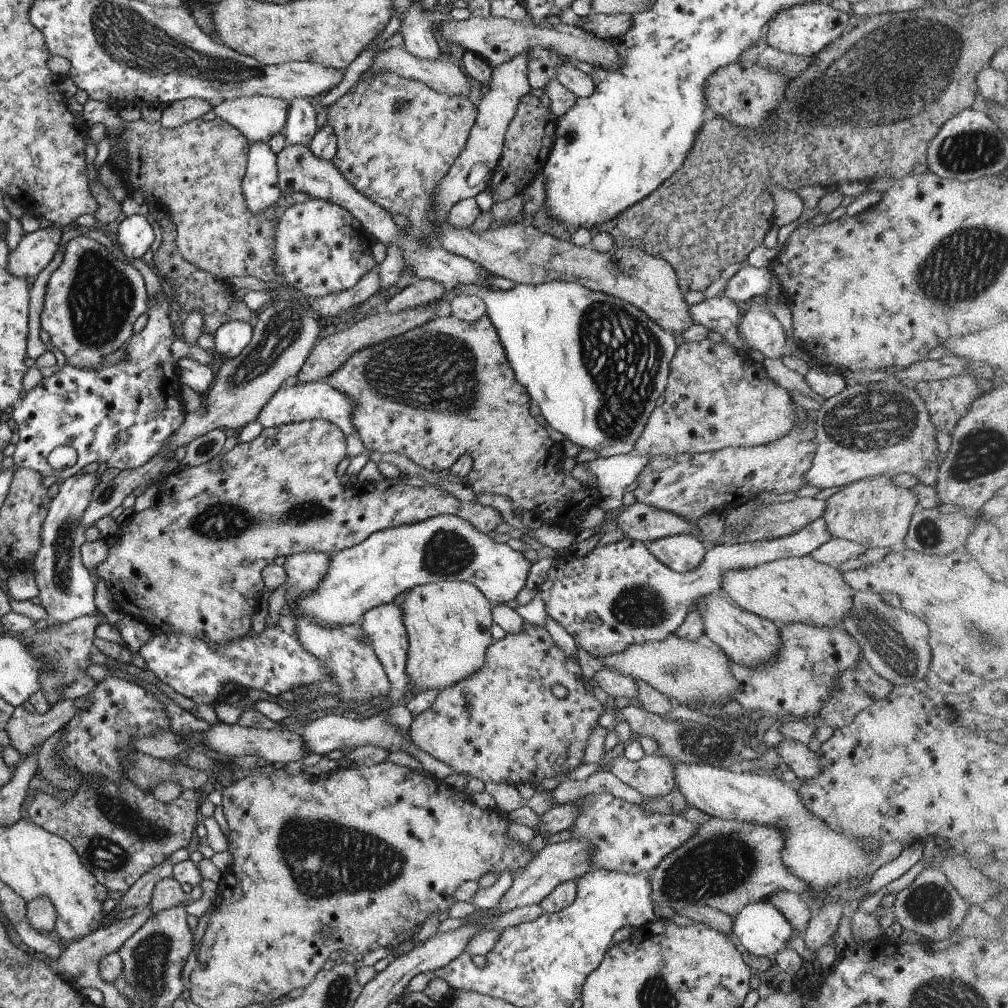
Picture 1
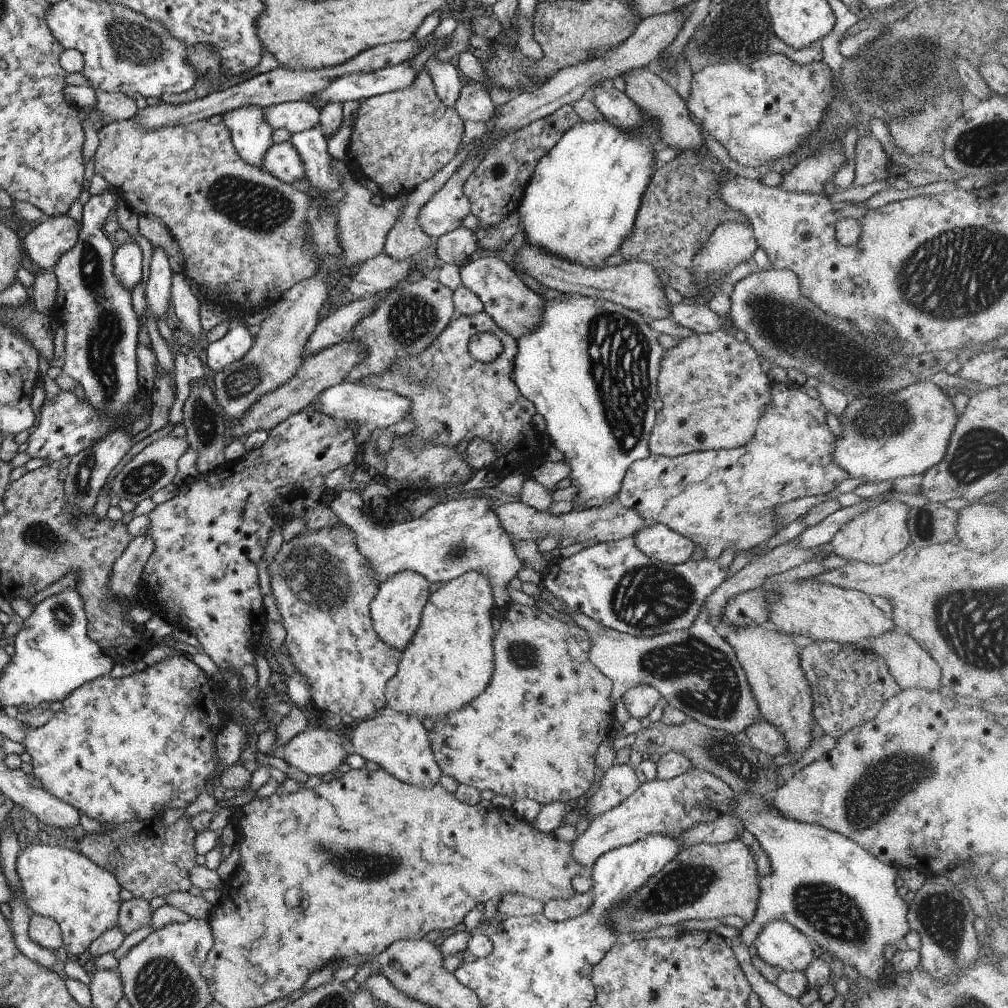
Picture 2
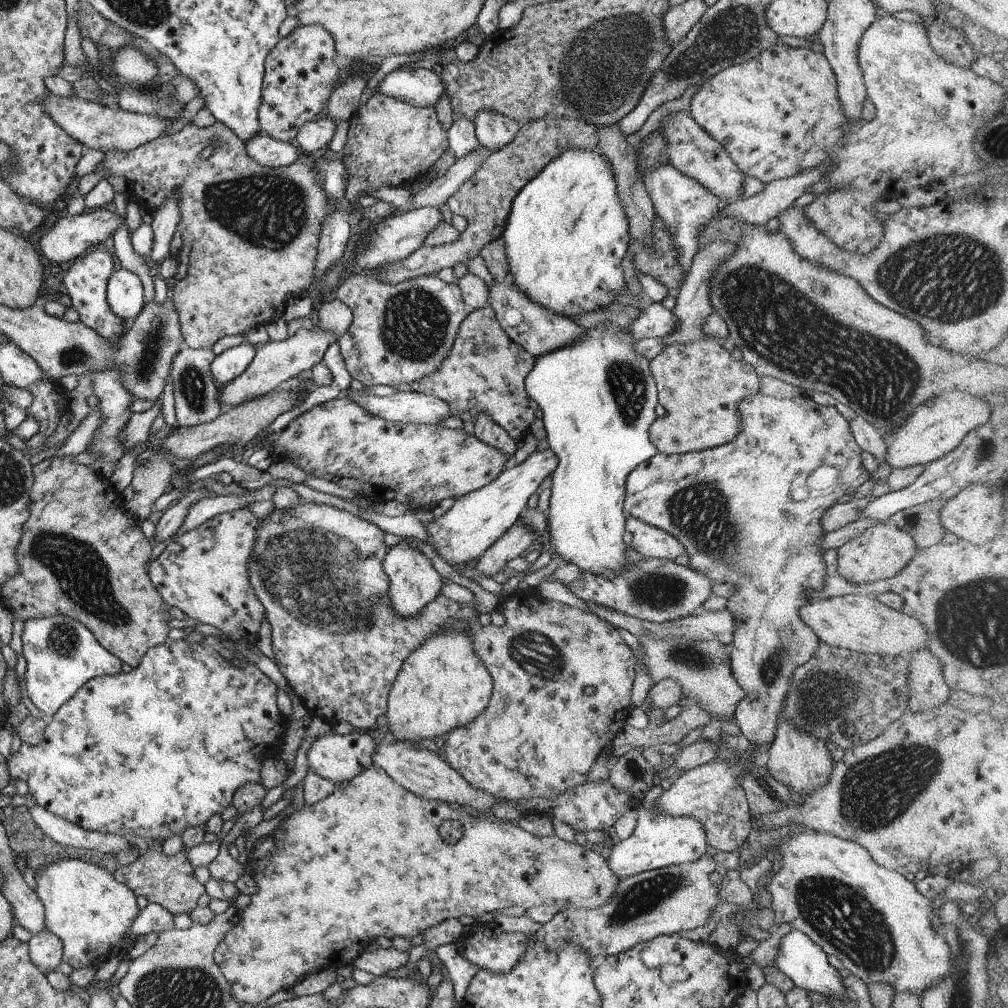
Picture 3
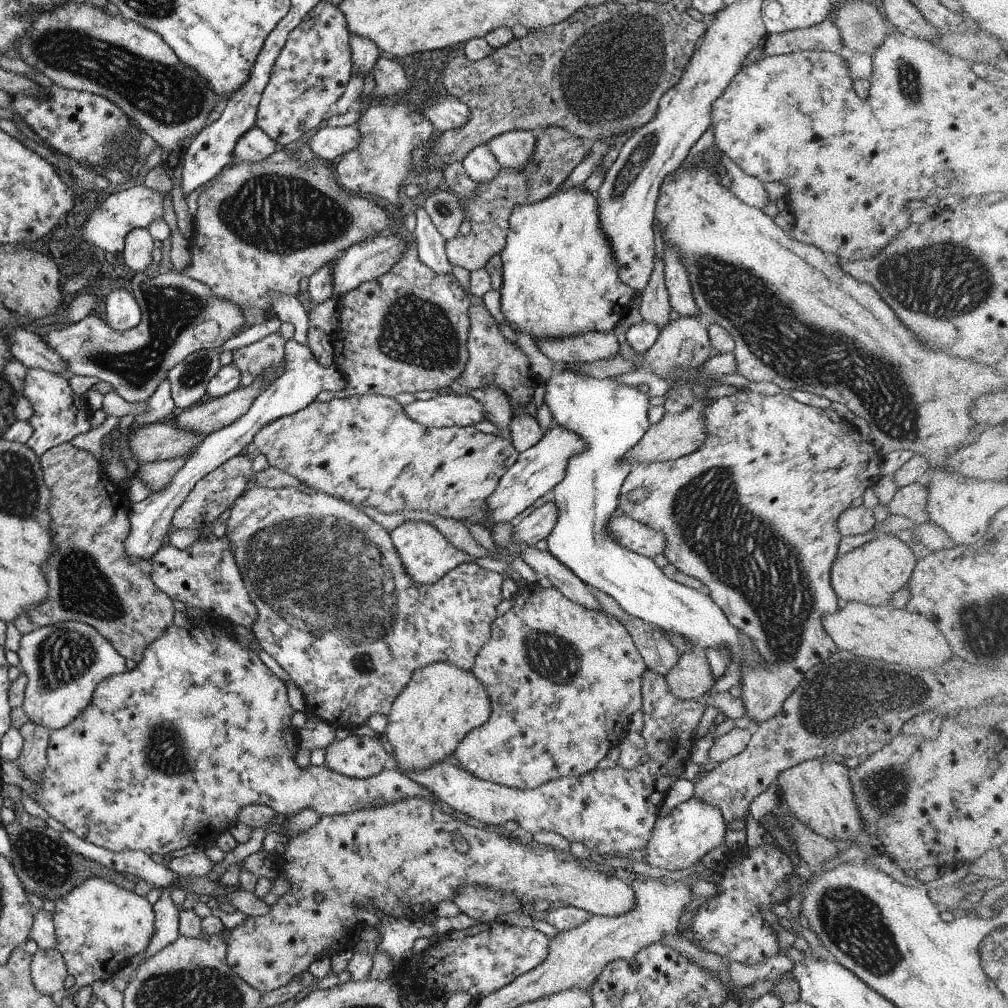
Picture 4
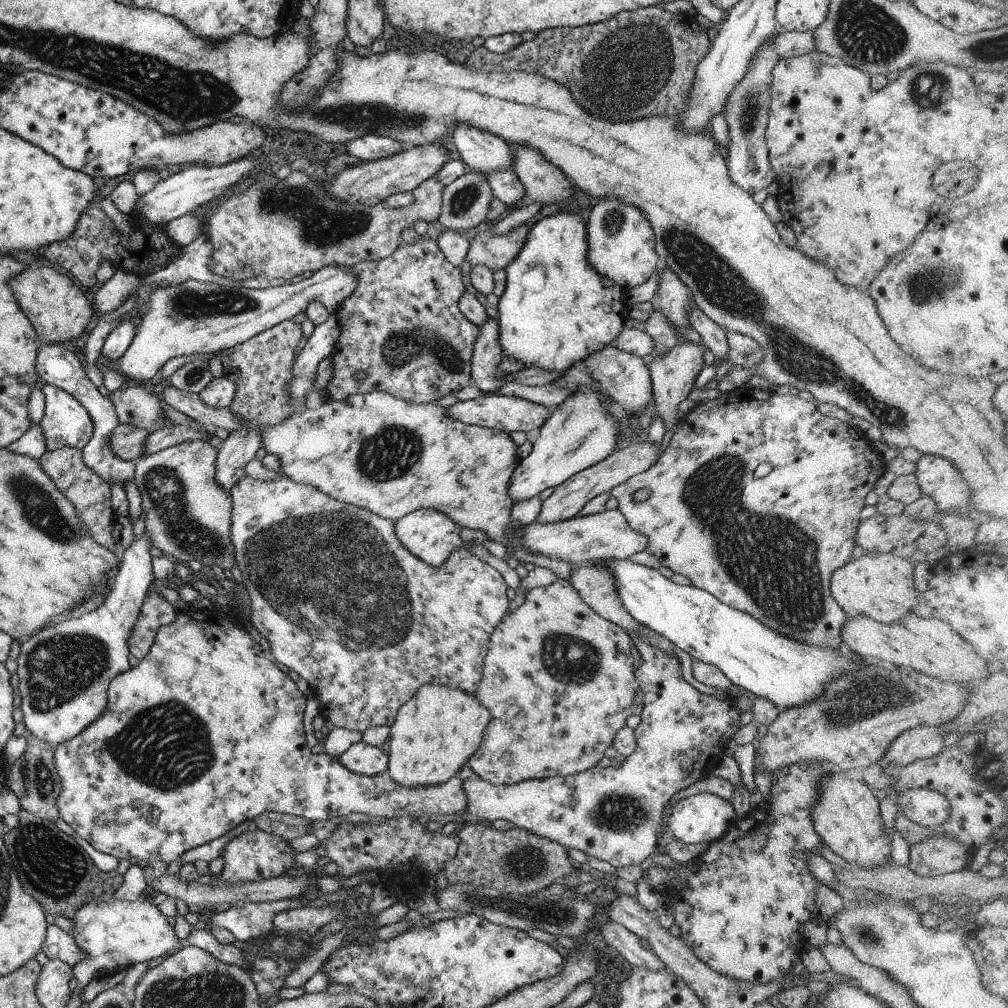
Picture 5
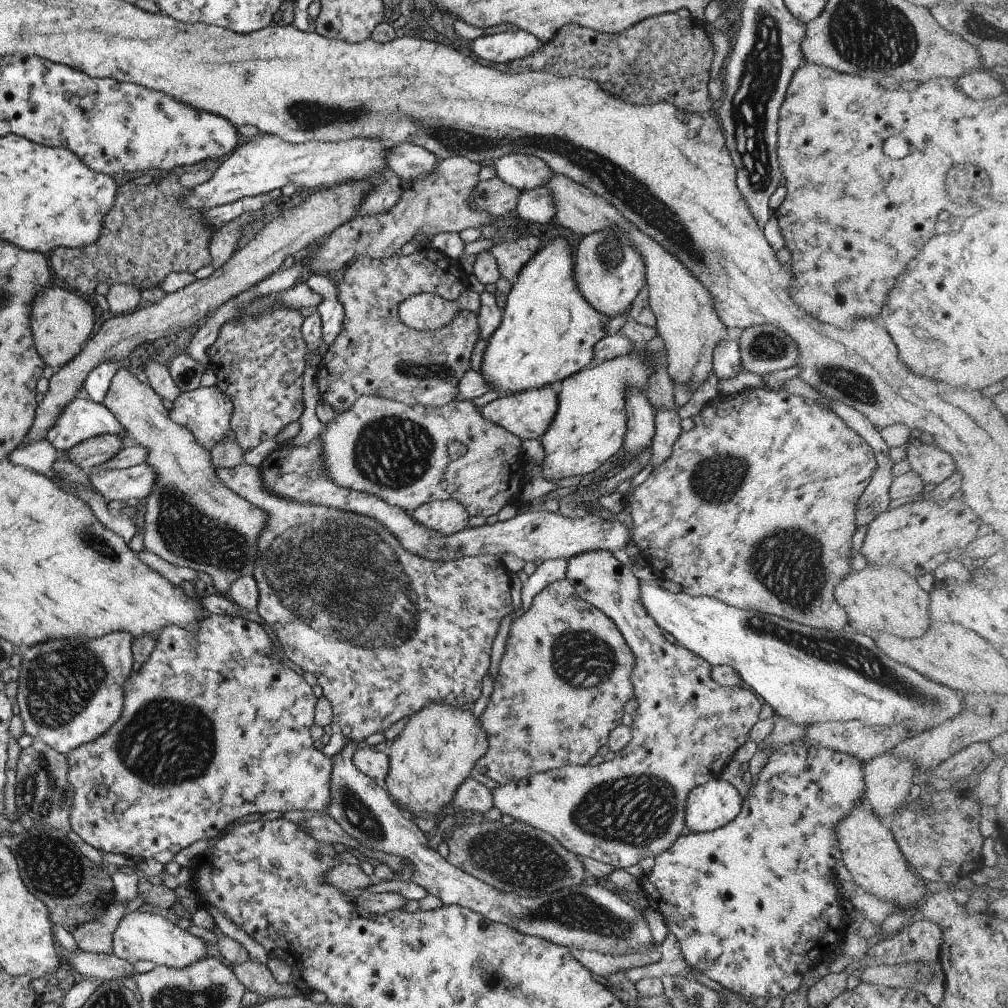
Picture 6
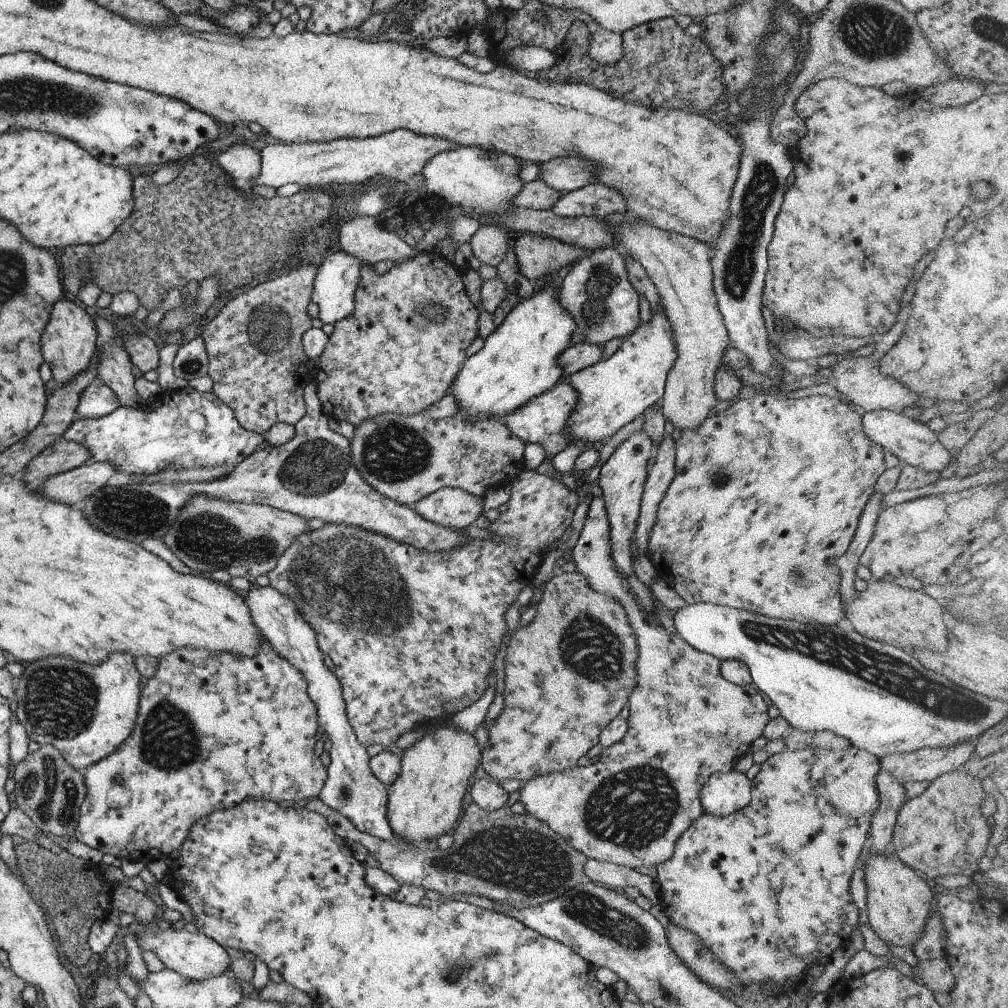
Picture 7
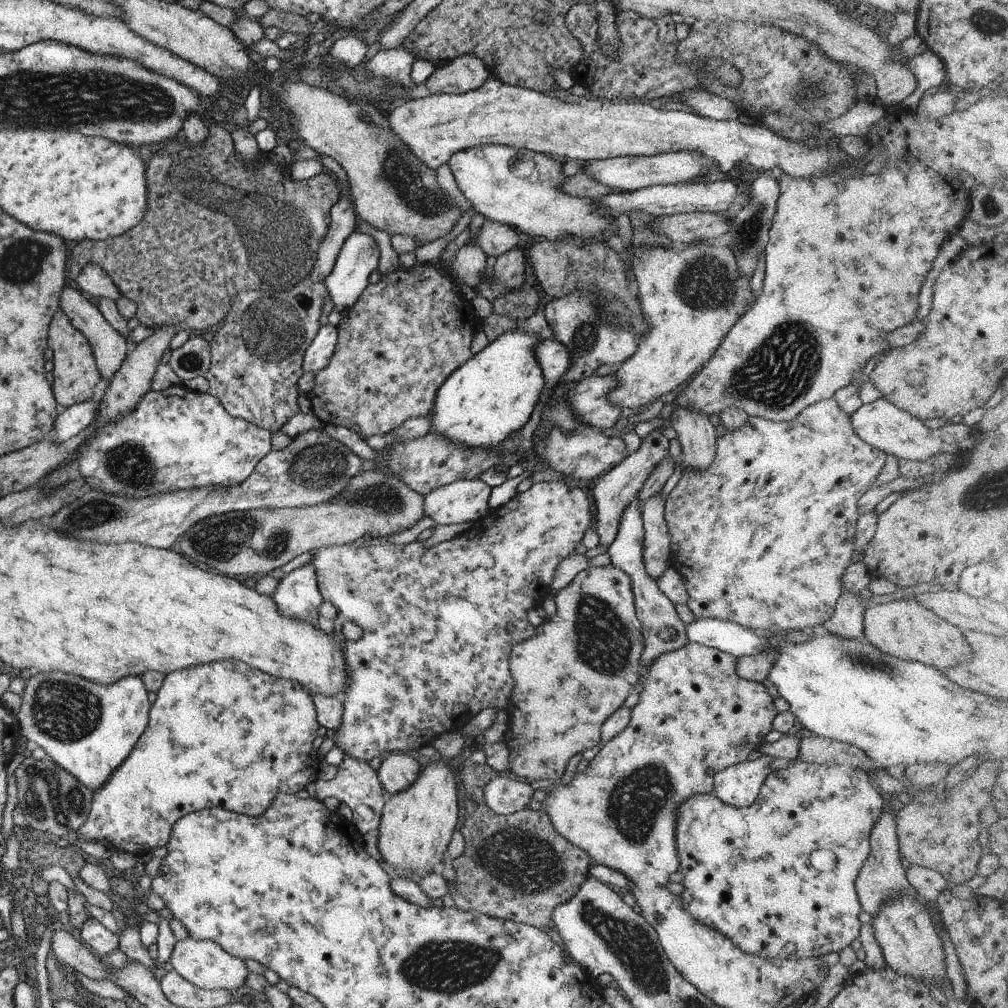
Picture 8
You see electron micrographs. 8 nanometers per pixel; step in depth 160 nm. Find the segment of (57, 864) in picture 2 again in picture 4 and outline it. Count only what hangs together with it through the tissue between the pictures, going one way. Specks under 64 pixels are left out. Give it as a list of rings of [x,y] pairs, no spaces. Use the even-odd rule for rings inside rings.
[[[89,877],[65,896],[53,902],[55,913],[51,916],[56,934],[56,950],[65,963],[66,974],[71,974],[74,978],[74,984],[66,990],[69,999],[83,986],[91,986],[95,981],[111,979],[131,956],[145,950],[151,940],[154,931],[152,906],[134,891],[128,892],[113,883],[104,882],[103,879]]]

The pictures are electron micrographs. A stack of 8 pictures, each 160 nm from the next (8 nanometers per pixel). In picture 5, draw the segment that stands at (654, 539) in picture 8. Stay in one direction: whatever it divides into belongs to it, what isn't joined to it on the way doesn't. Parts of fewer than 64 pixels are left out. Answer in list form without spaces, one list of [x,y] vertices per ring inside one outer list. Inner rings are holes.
[[[687,340],[682,341],[680,344],[673,346],[672,350],[665,352],[663,356],[650,356],[646,361],[648,374],[650,378],[652,400],[655,402],[655,413],[663,420],[665,424],[665,431],[673,428],[675,424],[680,422],[677,416],[677,404],[687,398],[687,395],[693,388],[693,382],[697,374],[705,366],[703,360],[706,347],[703,342],[693,343]]]

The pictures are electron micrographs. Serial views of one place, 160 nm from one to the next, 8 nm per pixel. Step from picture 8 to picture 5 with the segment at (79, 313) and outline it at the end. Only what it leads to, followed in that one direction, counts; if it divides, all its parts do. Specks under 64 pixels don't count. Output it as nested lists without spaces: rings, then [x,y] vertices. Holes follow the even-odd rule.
[[[126,383],[123,390],[117,388],[108,398],[115,408],[118,425],[137,426],[151,433],[166,424],[162,402],[159,402],[158,395],[147,392],[144,385]],[[203,440],[181,442],[137,459],[134,464],[134,484],[141,496],[141,510],[145,512],[145,536],[149,544],[165,556],[179,563],[214,569],[216,573],[229,575],[235,560],[233,546],[229,542],[230,494],[223,492],[215,482],[216,450]]]

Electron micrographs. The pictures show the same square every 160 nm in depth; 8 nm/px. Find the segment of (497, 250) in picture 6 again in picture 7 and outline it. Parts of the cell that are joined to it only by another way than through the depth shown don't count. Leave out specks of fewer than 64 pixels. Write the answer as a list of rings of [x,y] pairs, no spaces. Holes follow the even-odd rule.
[[[523,234],[514,241],[512,249],[517,270],[521,276],[532,282],[547,274],[551,279],[557,270],[575,260],[581,260],[591,251],[563,244],[554,238],[541,238],[538,234]]]

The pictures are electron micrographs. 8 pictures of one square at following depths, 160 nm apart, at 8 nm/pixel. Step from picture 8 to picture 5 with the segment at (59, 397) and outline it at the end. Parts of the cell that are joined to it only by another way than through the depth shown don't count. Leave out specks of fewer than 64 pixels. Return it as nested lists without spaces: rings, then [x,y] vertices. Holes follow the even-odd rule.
[[[39,261],[26,266],[8,281],[9,290],[18,308],[29,320],[33,331],[38,335],[37,344],[49,342],[69,342],[83,334],[85,326],[93,316],[93,305],[87,302],[76,286],[65,274],[61,274],[50,264]]]

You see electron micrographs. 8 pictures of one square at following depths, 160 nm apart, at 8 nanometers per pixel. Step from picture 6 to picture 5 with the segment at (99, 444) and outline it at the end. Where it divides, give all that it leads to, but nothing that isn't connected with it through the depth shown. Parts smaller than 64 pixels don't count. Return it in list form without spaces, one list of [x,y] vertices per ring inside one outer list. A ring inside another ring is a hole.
[[[118,425],[109,436],[109,448],[120,460],[135,462],[143,457],[143,446],[149,432],[132,425]]]

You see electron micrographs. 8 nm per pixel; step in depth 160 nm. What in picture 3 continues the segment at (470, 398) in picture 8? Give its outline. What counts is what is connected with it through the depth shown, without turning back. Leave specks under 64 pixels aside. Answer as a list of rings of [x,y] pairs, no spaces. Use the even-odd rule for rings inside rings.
[[[568,149],[547,162],[513,197],[502,232],[510,282],[520,294],[564,317],[613,306],[614,293],[625,288],[621,260],[631,240],[628,220],[616,193],[610,163],[597,152]]]

